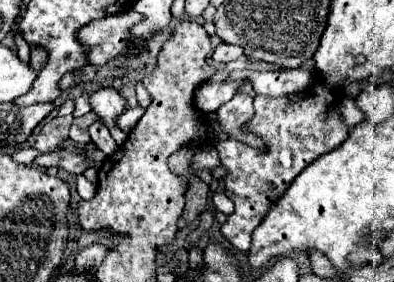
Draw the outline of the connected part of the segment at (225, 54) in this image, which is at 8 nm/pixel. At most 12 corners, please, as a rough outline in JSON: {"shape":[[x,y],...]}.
{"shape":[[218,44],[212,52],[216,62],[232,62],[244,52],[232,44]]}

